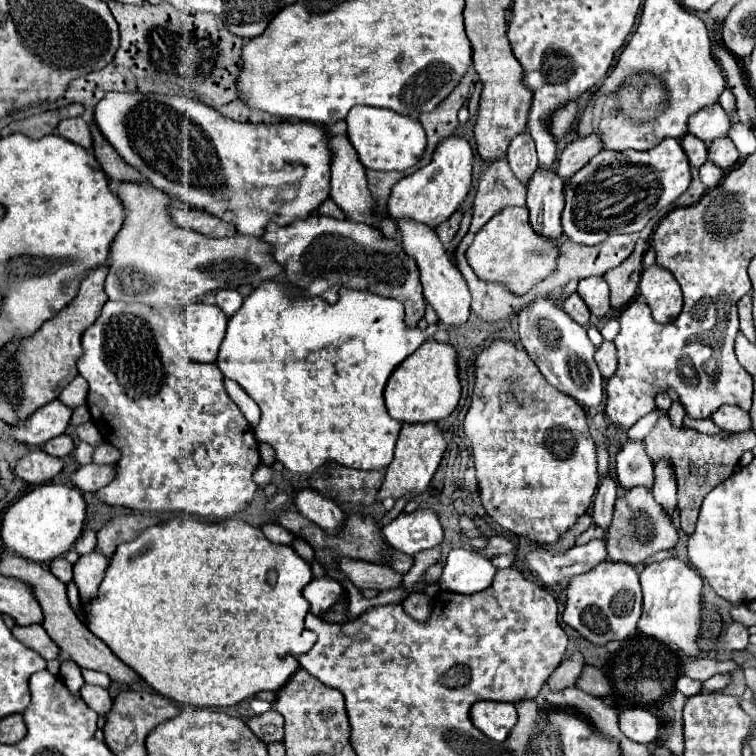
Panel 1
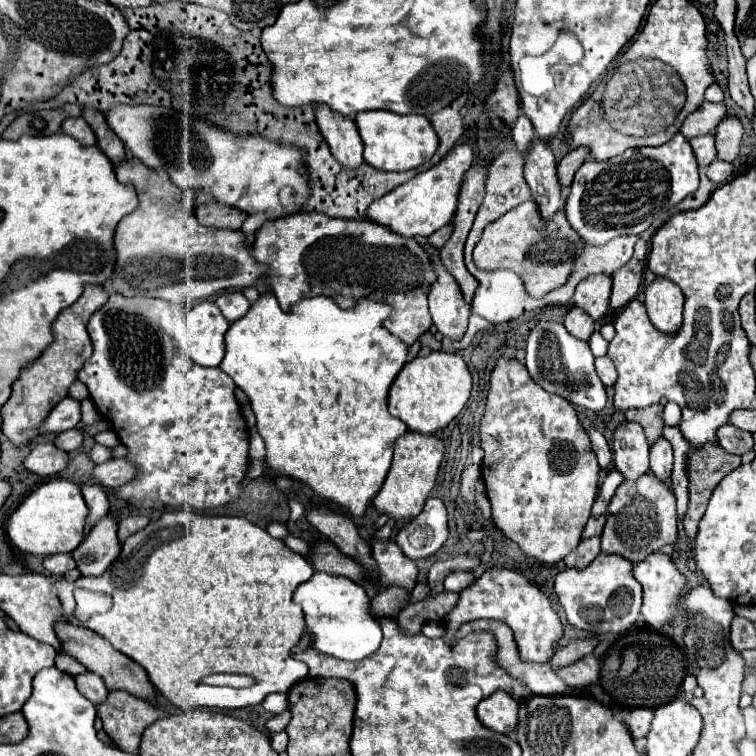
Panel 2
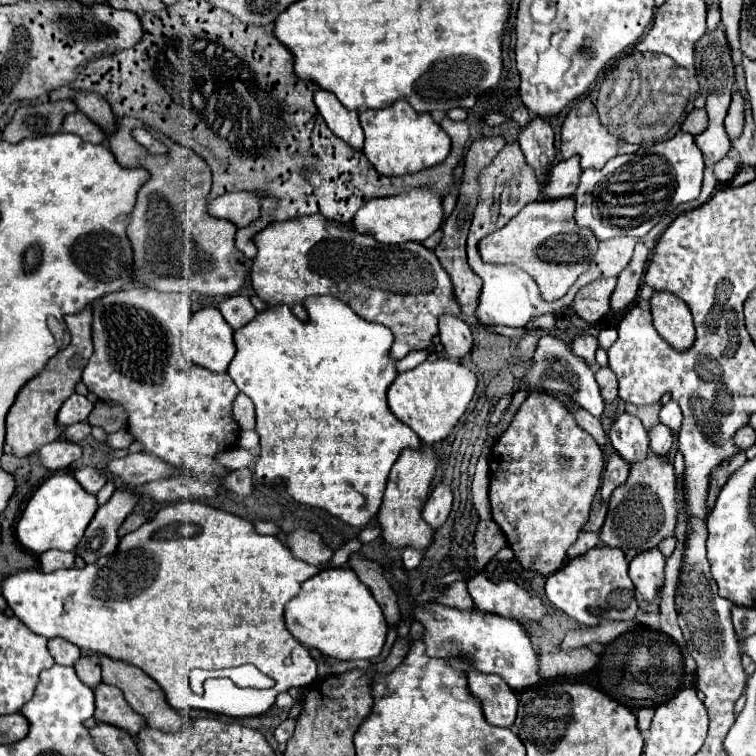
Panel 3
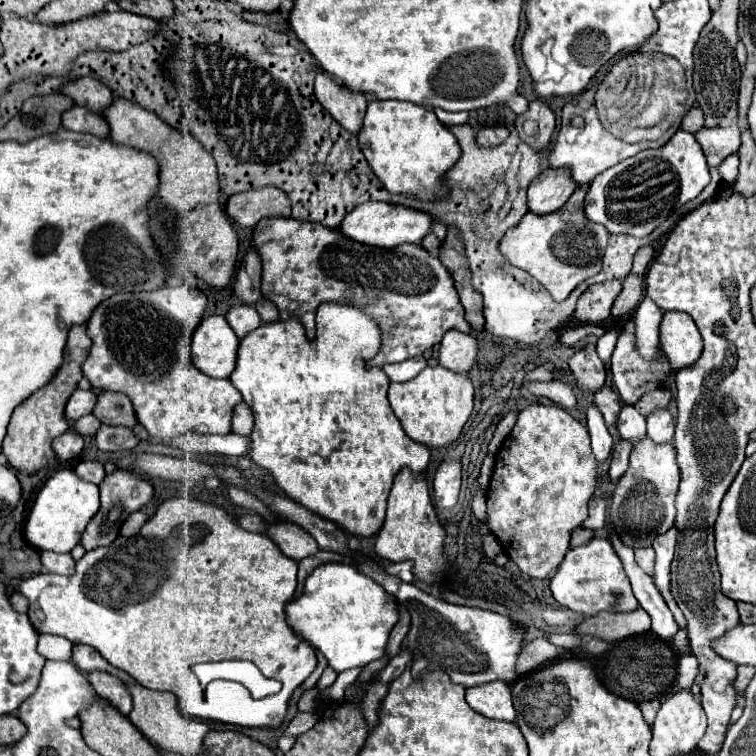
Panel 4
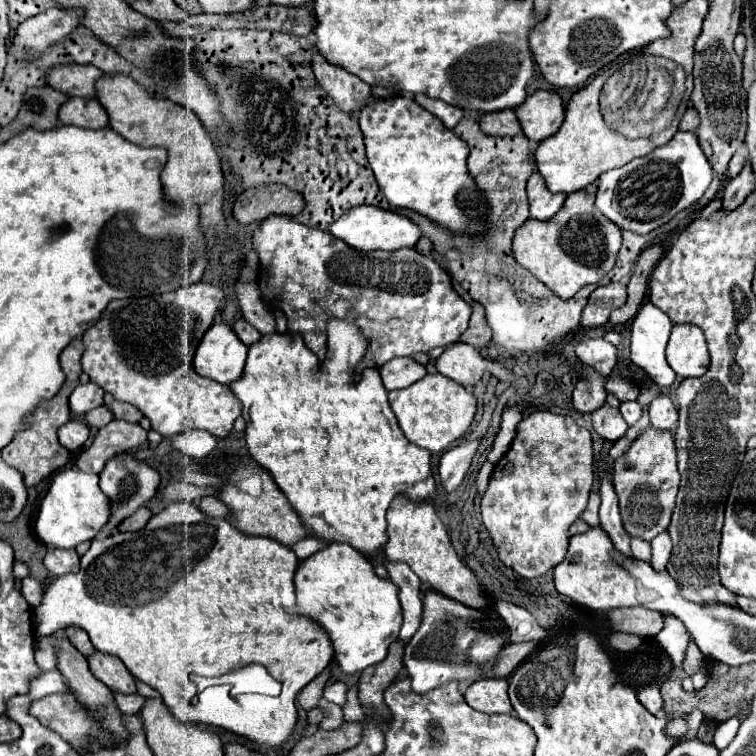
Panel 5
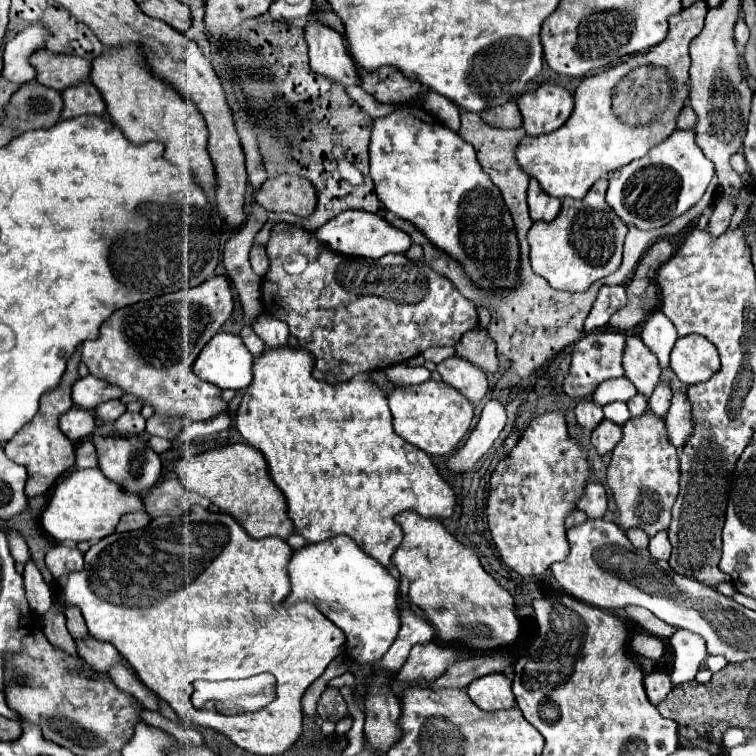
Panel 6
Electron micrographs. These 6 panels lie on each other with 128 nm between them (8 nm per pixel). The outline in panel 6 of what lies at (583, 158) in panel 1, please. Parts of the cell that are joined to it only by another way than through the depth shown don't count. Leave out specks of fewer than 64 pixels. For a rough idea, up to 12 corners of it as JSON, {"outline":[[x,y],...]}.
{"outline":[[536,180],[528,186],[532,220],[550,222],[558,216],[562,202],[542,192]]}

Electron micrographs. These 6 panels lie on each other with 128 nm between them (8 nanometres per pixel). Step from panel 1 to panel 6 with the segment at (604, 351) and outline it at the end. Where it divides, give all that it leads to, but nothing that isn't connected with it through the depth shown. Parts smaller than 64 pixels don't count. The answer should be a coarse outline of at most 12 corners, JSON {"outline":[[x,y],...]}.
{"outline":[[602,420],[592,432],[592,446],[600,456],[614,450],[622,428]]}

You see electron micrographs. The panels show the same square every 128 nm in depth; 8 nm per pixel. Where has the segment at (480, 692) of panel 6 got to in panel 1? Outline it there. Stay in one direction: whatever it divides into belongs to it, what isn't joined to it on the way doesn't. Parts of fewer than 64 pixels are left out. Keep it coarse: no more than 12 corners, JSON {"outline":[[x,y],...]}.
{"outline":[[476,702],[478,730],[504,742],[518,722],[510,702]]}

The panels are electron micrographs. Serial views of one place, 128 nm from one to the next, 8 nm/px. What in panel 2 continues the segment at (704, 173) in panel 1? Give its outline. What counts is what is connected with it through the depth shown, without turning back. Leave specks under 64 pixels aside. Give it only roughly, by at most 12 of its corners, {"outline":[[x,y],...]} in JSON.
{"outline":[[724,160],[708,166],[708,178],[714,184],[732,180],[734,166]]}

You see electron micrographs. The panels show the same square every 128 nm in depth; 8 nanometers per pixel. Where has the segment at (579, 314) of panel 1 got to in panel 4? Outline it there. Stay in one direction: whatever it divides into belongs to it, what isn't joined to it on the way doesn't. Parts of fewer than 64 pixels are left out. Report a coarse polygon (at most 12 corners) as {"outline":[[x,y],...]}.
{"outline":[[588,344],[570,358],[582,392],[598,392],[606,382],[604,362]]}

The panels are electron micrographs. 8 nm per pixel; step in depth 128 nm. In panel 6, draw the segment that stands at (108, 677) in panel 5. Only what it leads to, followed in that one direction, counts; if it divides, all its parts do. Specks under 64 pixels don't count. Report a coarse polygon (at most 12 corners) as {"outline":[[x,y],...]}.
{"outline":[[94,636],[76,640],[78,654],[96,672],[108,672],[120,654]]}

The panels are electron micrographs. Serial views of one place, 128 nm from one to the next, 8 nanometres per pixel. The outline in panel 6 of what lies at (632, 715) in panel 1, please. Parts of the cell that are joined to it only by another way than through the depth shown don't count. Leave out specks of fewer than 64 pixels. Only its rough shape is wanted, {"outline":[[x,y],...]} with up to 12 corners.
{"outline":[[664,670],[646,674],[644,686],[652,704],[660,704],[672,690]]}

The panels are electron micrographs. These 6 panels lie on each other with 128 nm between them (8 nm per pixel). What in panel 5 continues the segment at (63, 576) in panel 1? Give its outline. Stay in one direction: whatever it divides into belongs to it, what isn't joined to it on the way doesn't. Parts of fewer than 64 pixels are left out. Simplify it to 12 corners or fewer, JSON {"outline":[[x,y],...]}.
{"outline":[[50,548],[44,566],[64,576],[80,570],[80,556],[70,550]]}

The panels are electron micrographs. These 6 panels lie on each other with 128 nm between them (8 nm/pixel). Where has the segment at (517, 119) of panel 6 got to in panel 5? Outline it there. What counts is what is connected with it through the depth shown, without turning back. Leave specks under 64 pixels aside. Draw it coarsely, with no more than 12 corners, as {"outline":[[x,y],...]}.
{"outline":[[514,110],[482,114],[480,128],[492,136],[522,132]]}

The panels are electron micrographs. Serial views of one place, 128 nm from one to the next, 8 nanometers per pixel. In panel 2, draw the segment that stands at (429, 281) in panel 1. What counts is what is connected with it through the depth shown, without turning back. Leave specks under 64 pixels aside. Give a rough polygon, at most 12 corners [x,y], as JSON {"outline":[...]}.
{"outline":[[436,250],[438,280],[428,296],[432,322],[442,336],[460,340],[470,306],[456,280],[448,276]]}

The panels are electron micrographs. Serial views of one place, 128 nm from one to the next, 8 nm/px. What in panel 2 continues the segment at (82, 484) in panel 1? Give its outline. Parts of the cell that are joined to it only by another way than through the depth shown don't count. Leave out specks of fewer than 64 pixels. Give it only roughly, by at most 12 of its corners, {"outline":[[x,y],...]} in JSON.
{"outline":[[126,458],[98,464],[92,474],[106,488],[134,480],[136,466]]}

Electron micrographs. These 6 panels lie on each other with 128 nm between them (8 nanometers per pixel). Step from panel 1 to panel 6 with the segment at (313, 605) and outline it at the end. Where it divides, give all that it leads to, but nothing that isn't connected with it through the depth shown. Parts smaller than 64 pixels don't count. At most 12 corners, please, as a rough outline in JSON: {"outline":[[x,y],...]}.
{"outline":[[350,536],[306,544],[286,604],[312,602],[354,662],[396,640],[398,580]]}

